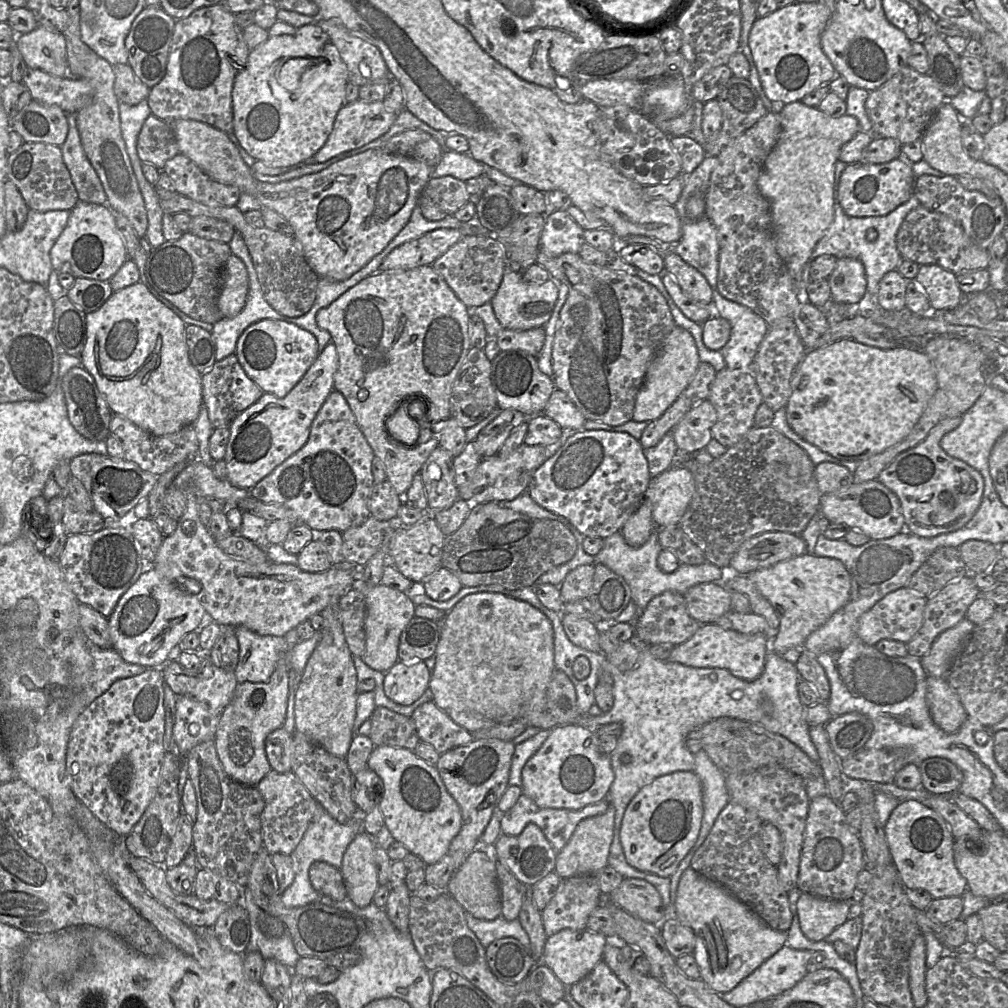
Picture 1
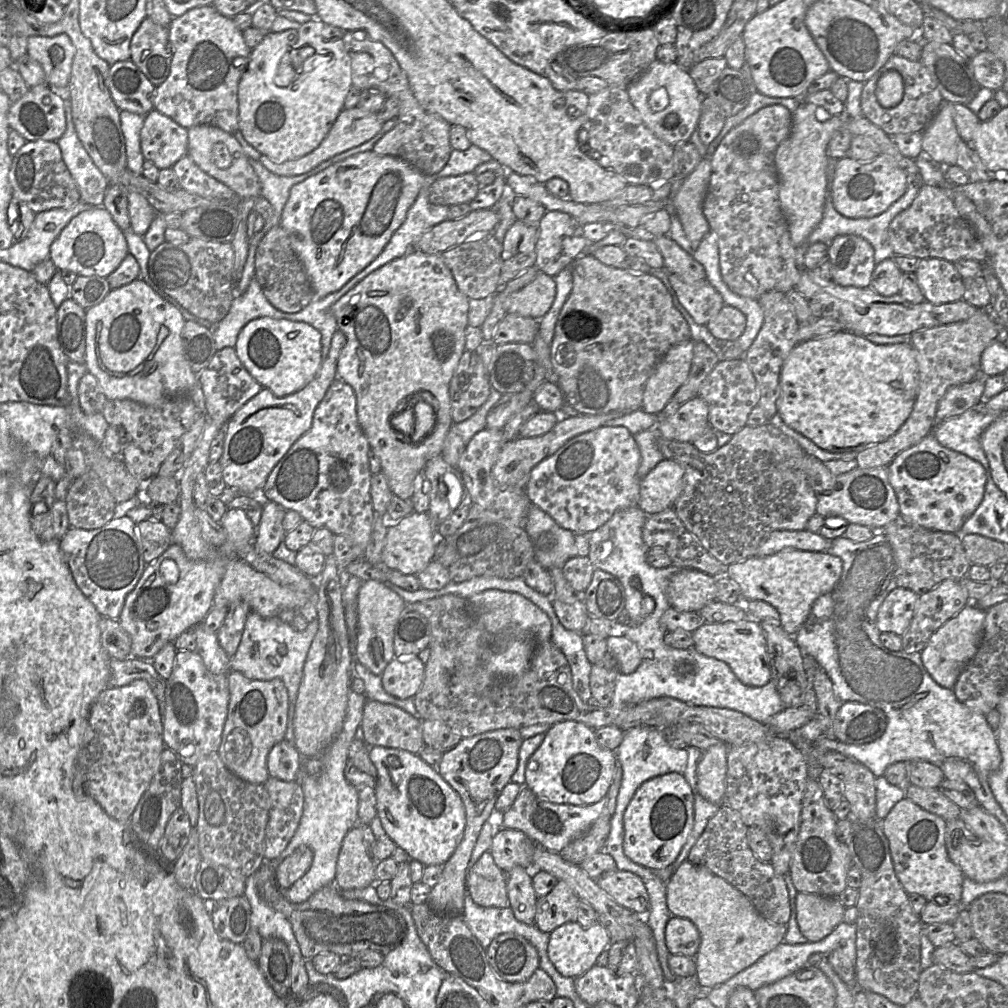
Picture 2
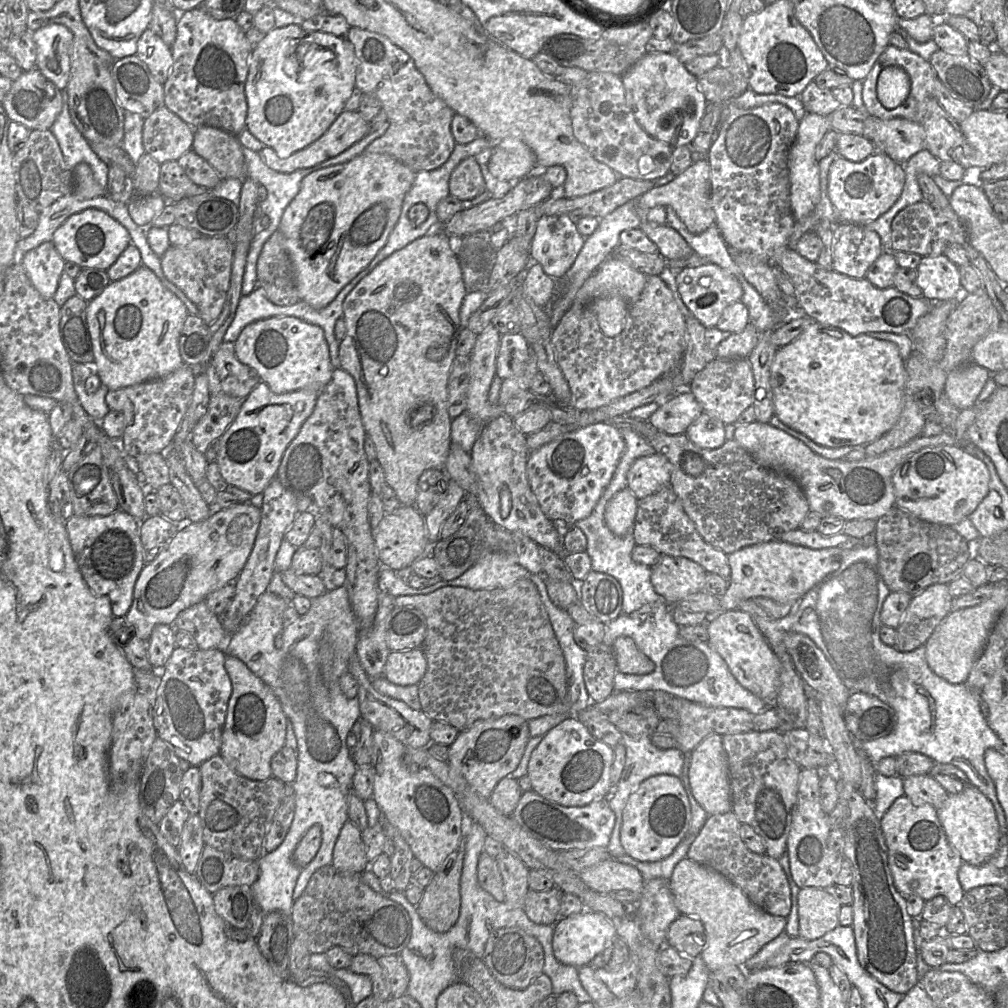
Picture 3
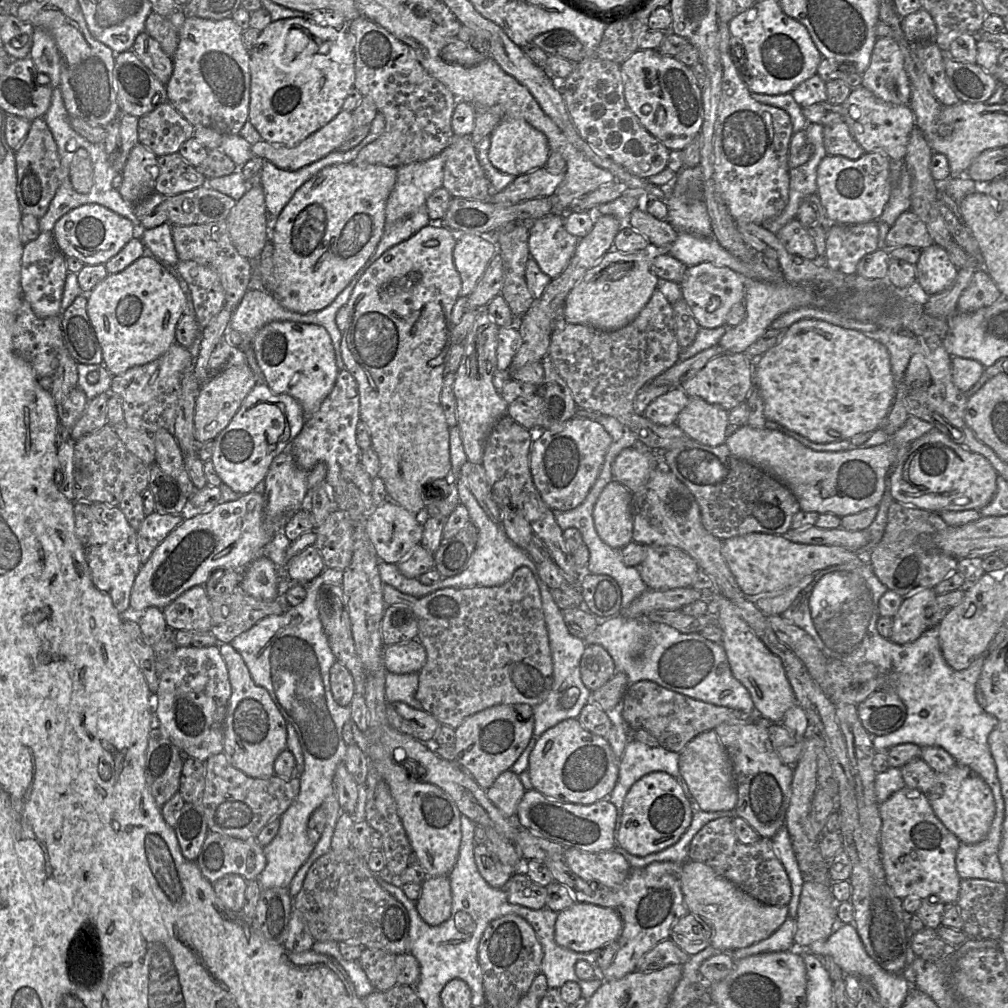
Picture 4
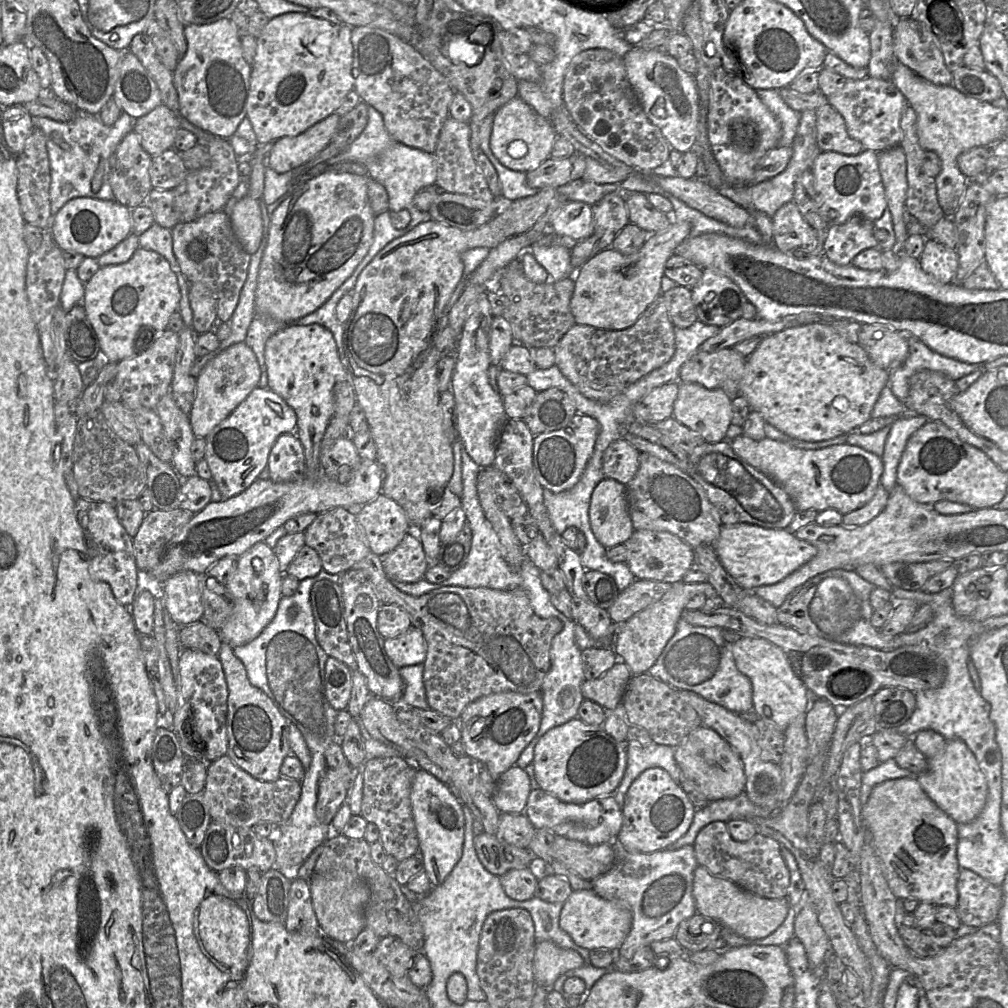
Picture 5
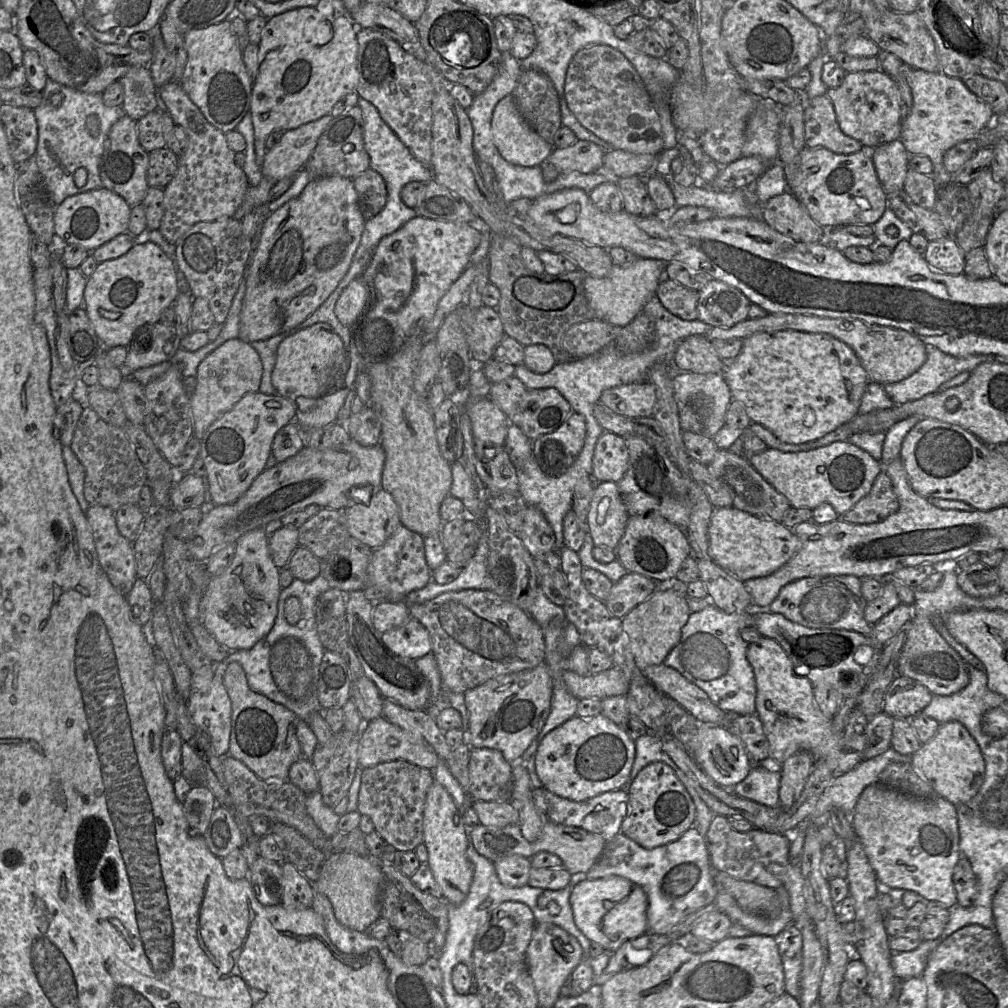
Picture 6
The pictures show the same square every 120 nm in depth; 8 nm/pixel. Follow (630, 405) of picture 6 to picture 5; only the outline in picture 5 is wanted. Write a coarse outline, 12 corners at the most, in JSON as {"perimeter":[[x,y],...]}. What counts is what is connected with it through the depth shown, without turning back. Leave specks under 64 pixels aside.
{"perimeter":[[679,383],[654,388],[632,408],[640,422],[673,416]]}

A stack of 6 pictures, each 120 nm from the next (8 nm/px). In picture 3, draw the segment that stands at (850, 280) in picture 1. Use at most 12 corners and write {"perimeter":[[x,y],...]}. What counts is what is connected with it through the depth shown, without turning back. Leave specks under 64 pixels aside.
{"perimeter":[[833,227],[833,270],[865,278],[882,254],[877,232]]}

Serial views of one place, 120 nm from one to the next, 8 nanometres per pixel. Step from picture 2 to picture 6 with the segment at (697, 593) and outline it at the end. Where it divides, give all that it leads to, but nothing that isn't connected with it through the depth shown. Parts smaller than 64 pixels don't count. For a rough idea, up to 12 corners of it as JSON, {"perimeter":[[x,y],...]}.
{"perimeter":[[656,512],[629,517],[616,555],[629,573],[671,583],[691,547]]}

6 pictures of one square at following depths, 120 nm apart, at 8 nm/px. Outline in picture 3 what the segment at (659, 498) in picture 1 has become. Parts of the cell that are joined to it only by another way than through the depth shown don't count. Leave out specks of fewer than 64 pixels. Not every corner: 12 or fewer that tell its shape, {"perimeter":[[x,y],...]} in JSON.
{"perimeter":[[661,454],[637,458],[627,487],[637,499],[670,485]]}

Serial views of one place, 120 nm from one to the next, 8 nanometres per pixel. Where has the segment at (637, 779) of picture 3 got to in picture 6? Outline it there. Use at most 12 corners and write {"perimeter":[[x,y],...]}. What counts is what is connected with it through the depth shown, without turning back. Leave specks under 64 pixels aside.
{"perimeter":[[646,733],[634,740],[635,758],[628,789],[637,774],[652,762],[679,769],[663,750],[670,736]]}

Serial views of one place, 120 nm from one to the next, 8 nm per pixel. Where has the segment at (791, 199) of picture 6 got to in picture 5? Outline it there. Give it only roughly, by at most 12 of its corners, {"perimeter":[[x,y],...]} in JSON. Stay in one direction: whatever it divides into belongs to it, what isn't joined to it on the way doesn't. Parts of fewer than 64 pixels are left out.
{"perimeter":[[794,201],[772,217],[773,245],[782,252],[824,251],[825,236]]}

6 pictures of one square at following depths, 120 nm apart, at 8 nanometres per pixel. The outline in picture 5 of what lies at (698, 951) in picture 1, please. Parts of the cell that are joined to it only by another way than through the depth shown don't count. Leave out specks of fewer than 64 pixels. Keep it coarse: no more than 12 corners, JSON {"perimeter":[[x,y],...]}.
{"perimeter":[[701,865],[697,913],[748,939],[784,922],[786,897],[757,896]]}

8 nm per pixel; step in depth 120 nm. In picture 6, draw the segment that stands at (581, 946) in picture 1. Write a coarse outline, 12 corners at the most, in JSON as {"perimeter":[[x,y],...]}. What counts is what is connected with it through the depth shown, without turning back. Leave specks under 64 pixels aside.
{"perimeter":[[581,876],[577,928],[609,954],[647,933],[647,896],[628,879]]}

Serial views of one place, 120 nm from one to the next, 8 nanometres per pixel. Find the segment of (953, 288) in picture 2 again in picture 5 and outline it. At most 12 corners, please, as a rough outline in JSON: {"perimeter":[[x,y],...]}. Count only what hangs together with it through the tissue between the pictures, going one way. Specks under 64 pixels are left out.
{"perimeter":[[926,239],[921,268],[943,284],[954,283],[958,255]]}

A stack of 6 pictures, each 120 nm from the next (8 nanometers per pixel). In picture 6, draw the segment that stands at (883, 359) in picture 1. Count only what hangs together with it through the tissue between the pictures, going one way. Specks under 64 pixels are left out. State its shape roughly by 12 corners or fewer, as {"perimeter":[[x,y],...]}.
{"perimeter":[[755,333],[722,374],[790,444],[858,415],[870,383],[826,333]]}

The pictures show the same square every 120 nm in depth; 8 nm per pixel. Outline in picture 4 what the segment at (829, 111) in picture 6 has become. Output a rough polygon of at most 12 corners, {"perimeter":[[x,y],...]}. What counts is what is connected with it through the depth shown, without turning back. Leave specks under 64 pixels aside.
{"perimeter":[[844,121],[824,126],[827,155],[865,154]]}

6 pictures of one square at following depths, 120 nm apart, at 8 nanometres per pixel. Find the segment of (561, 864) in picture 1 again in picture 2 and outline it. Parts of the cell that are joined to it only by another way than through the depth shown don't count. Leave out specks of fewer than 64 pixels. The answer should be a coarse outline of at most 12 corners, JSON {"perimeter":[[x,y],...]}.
{"perimeter":[[617,761],[601,815],[558,852],[581,863],[603,848],[610,832],[622,770]]}

